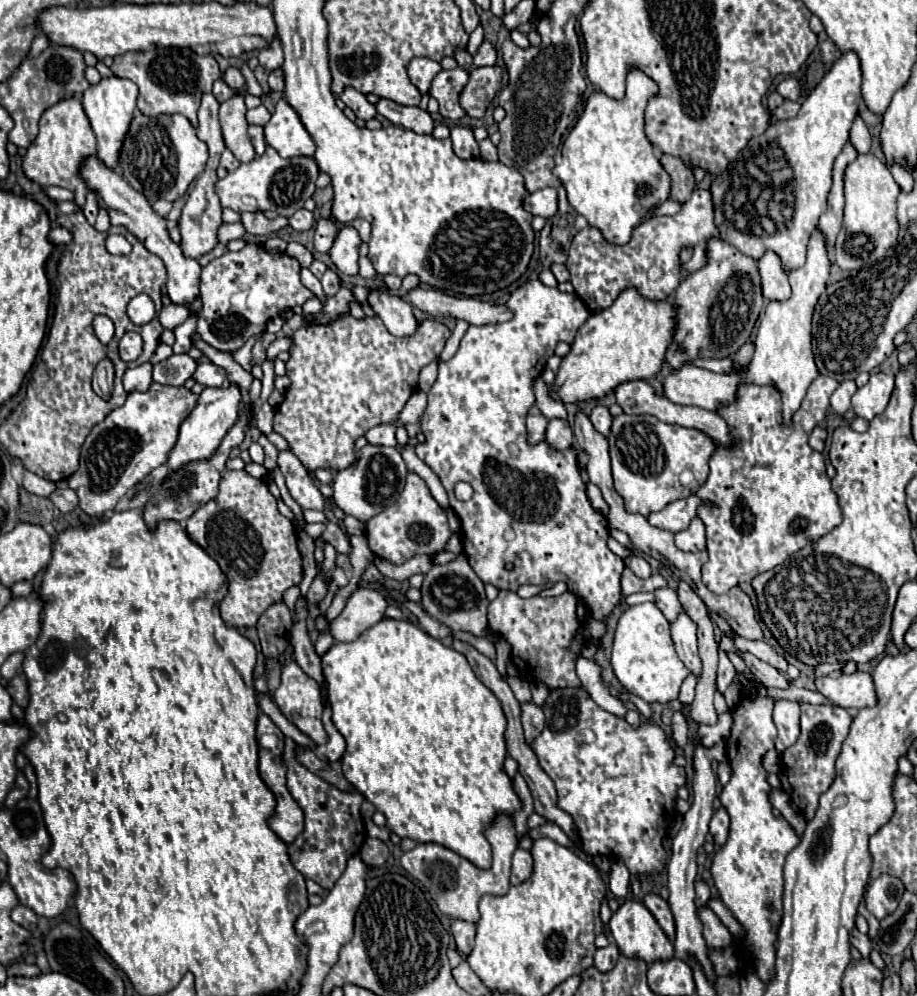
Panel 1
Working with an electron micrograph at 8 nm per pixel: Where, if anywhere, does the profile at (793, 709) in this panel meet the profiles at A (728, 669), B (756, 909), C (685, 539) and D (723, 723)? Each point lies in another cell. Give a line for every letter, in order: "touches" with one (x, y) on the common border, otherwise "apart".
A: apart
B: touches (774, 724)
C: apart
D: apart

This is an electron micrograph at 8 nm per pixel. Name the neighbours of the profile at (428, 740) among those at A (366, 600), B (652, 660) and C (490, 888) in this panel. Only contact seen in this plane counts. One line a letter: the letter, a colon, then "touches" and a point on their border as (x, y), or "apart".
A: touches (361, 633)
B: apart
C: touches (467, 858)

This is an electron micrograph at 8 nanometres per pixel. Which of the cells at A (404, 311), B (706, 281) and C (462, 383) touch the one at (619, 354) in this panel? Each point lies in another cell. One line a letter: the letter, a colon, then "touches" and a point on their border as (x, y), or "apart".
A: apart
B: touches (673, 329)
C: touches (578, 328)

